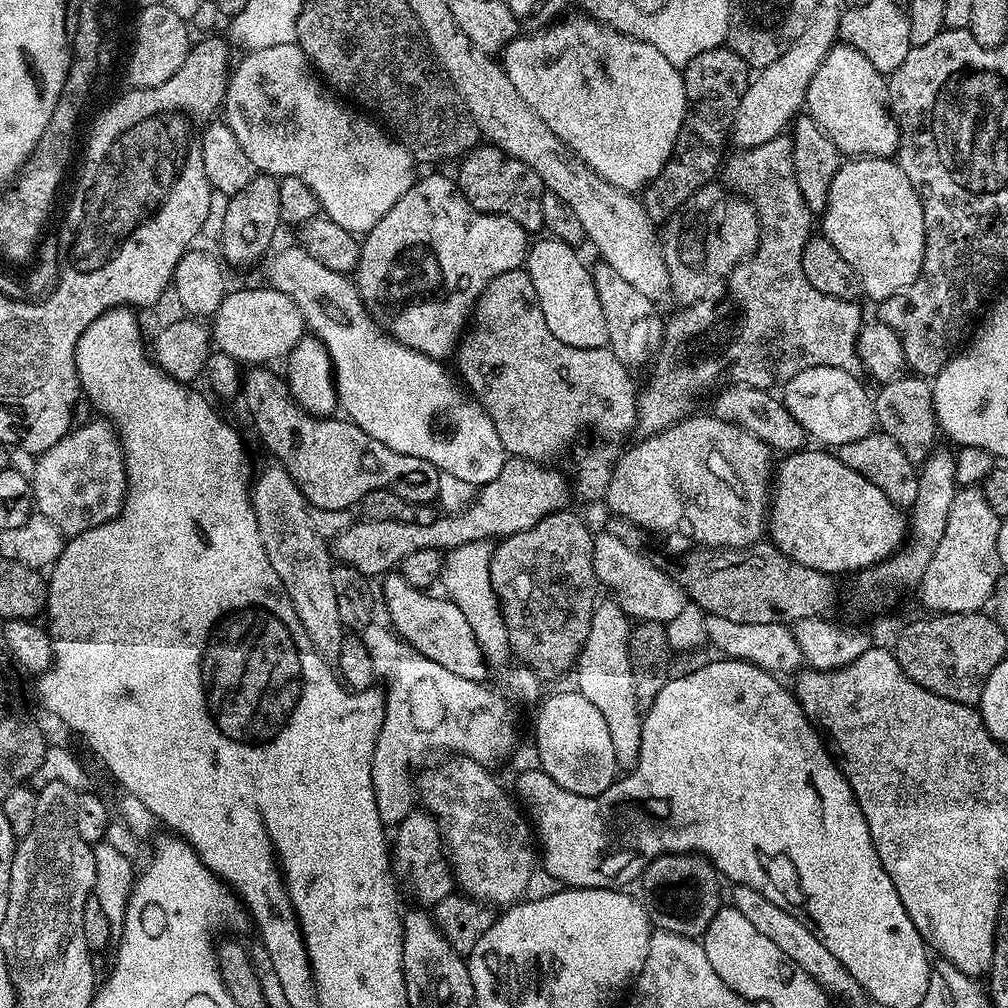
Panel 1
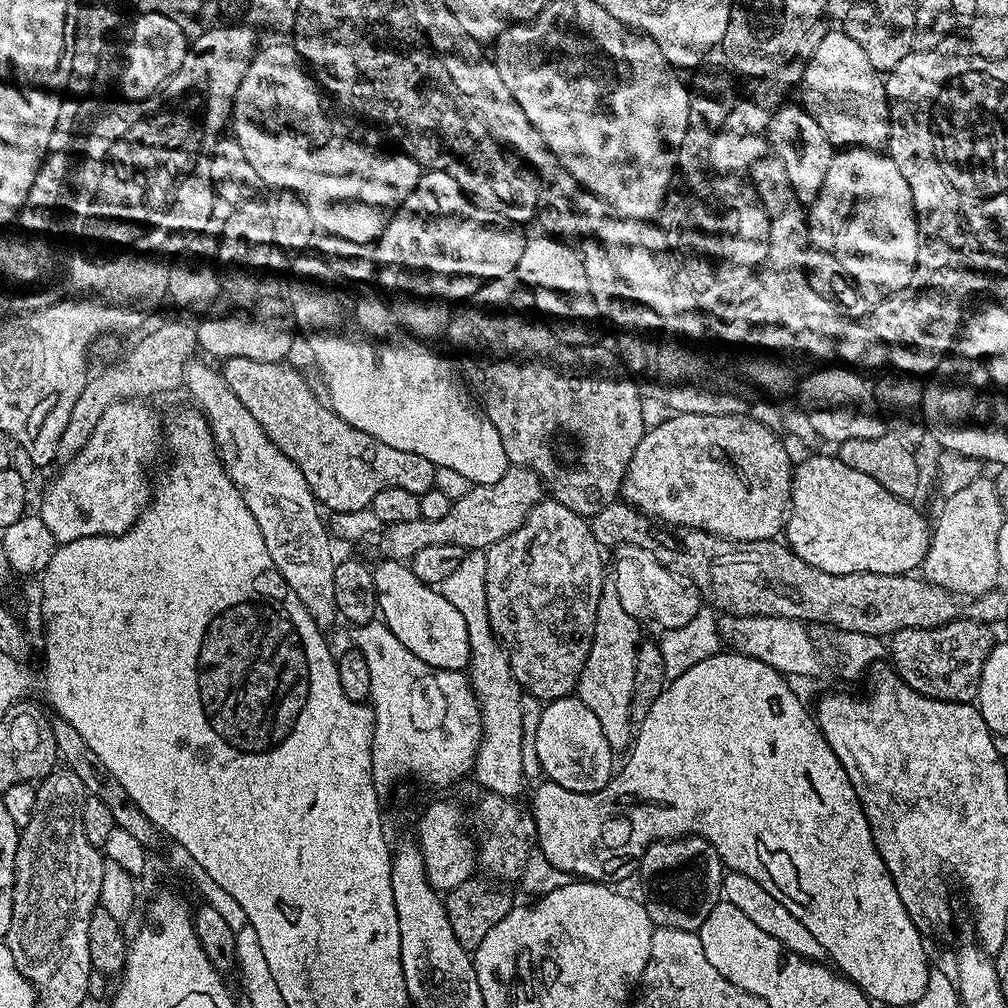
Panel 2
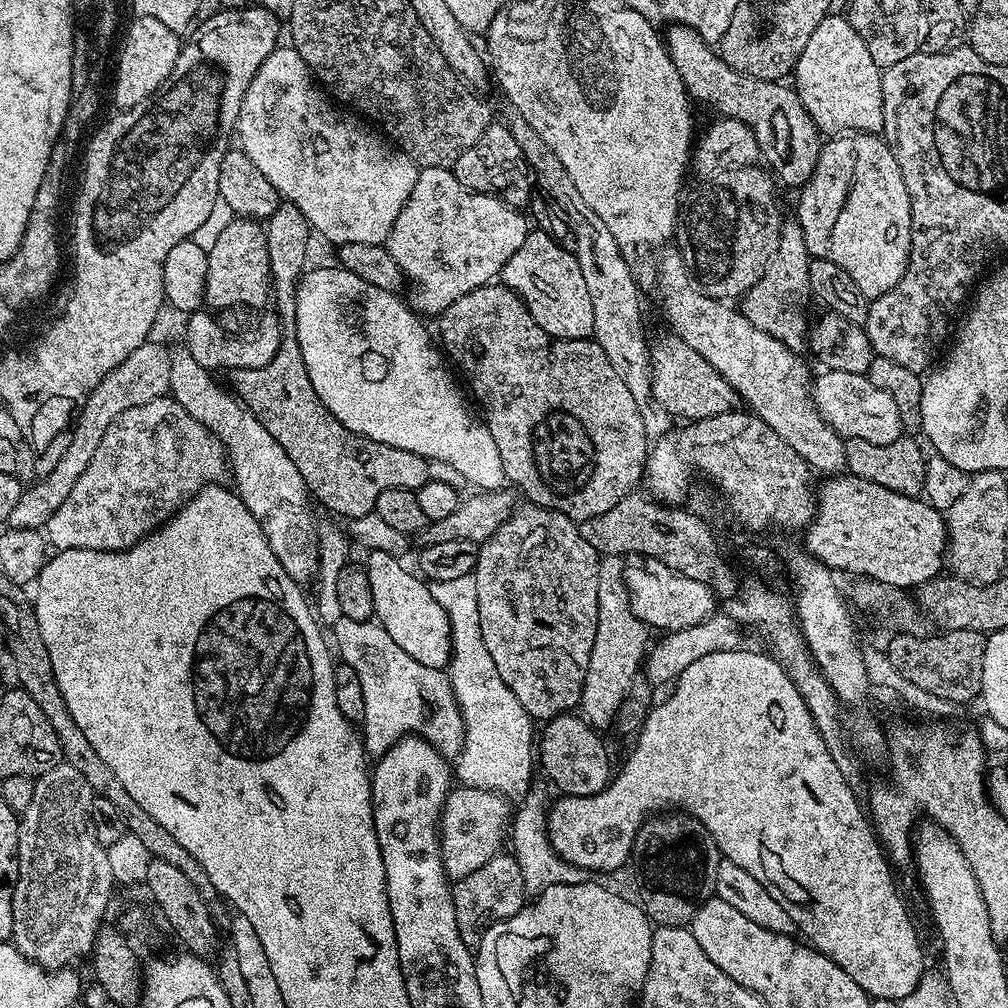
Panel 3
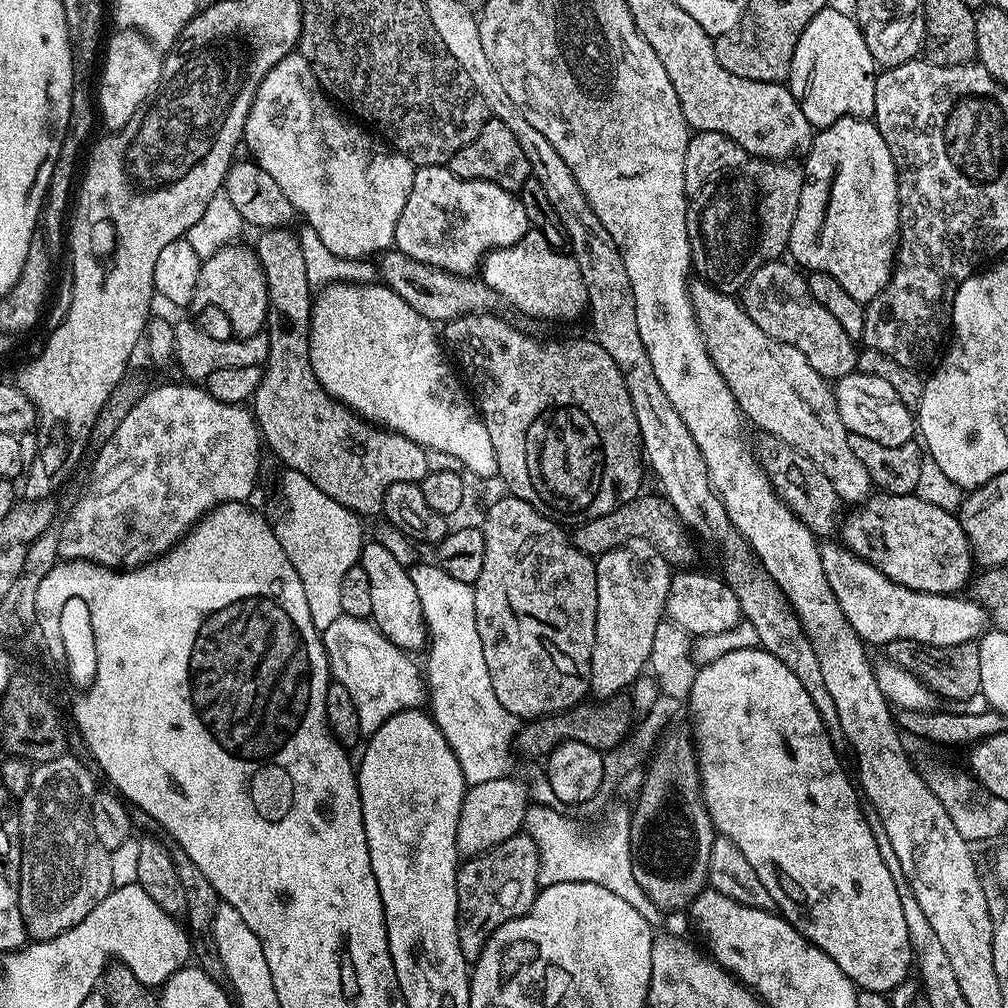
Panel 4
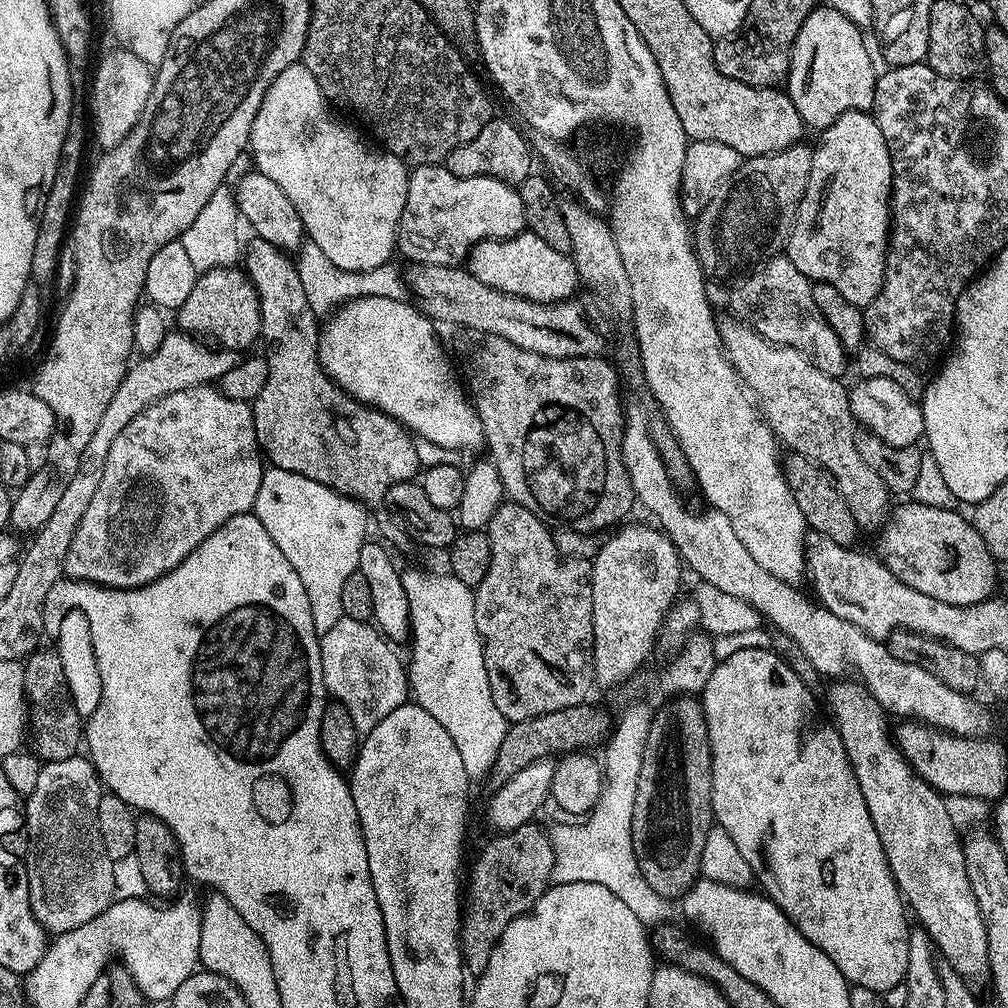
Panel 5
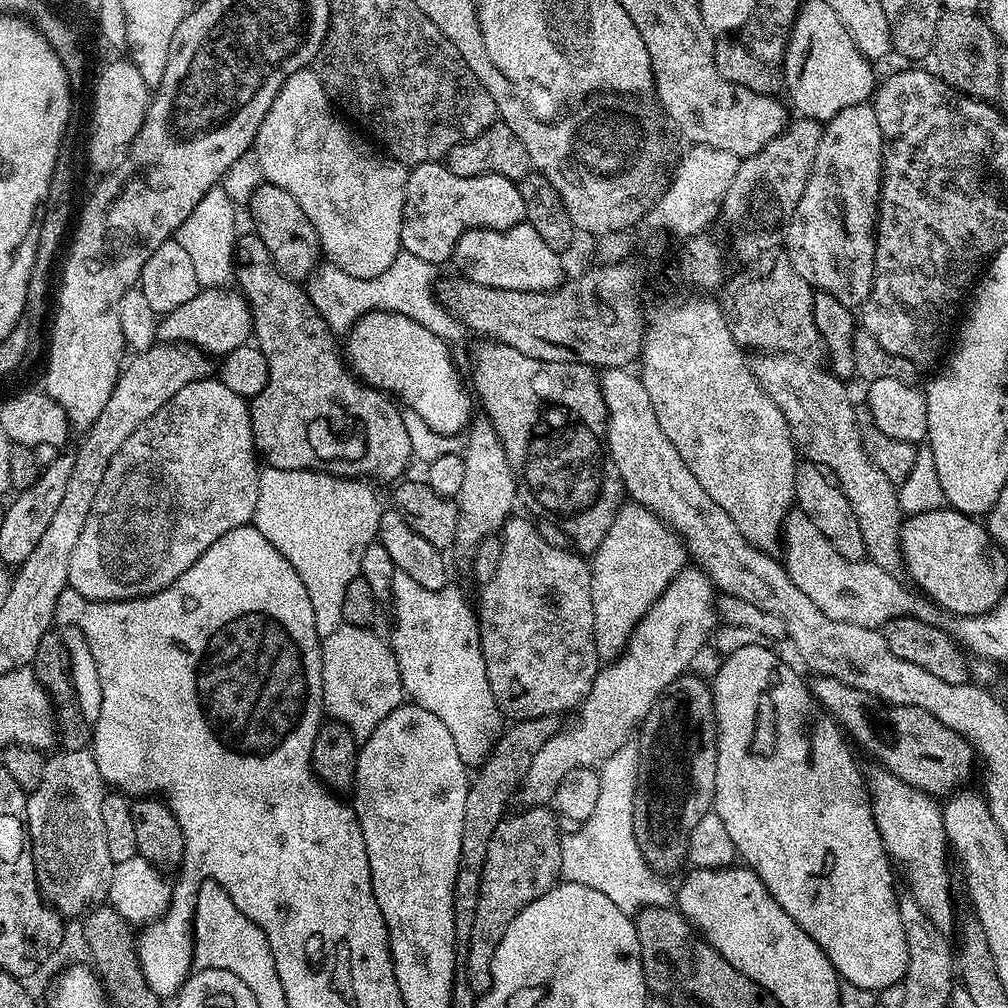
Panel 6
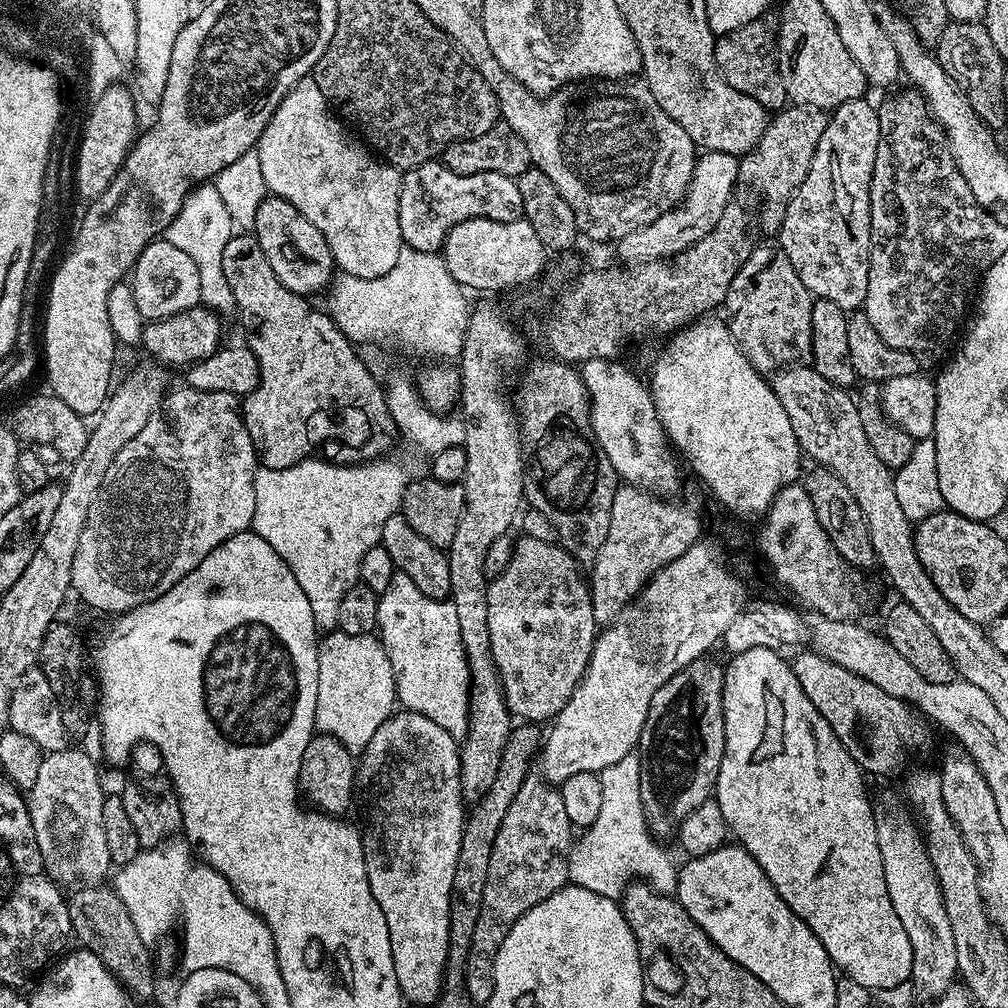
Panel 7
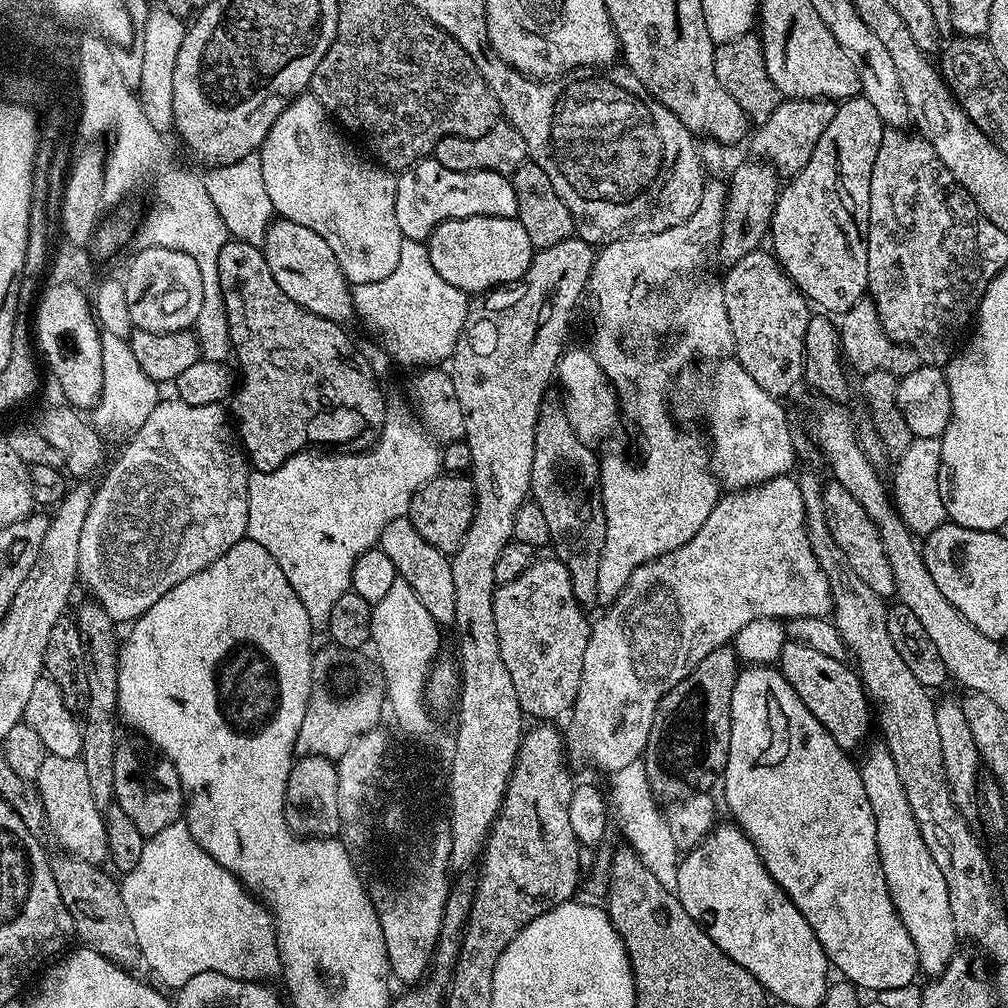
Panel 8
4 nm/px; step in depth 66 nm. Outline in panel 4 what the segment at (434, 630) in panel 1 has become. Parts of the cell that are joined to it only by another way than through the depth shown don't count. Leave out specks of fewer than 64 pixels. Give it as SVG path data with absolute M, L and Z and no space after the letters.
M375 542L365 543L360 551L359 567L364 568L366 578L370 578L372 623L387 640L394 642L394 646L403 648L405 652L416 654L420 647L423 649L430 635L422 612L422 602L418 600L418 590L414 590L414 582L408 569L386 551L386 546Z

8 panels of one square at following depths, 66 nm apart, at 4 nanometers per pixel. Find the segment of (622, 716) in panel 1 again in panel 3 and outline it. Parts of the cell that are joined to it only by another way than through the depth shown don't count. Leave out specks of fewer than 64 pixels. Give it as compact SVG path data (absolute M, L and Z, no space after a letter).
M605 556L600 561L598 570L598 630L594 634L594 650L590 650L590 666L586 670L586 682L582 686L579 711L589 724L597 730L611 729L616 723L616 711L622 706L626 694L632 690L632 679L641 671L649 647L650 629L634 614L630 606L628 591L624 585L625 561L619 556Z

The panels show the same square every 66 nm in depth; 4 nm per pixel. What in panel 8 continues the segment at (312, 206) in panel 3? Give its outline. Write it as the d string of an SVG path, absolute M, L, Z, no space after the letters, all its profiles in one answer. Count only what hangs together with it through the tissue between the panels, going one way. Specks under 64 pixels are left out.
M297 96L284 107L282 114L278 114L258 149L262 182L266 182L266 194L270 194L273 209L283 219L298 222L326 238L326 246L334 250L334 258L338 258L345 280L353 285L378 282L392 273L402 254L404 236L396 217L396 176L371 159L363 160L343 138L341 129L316 96Z

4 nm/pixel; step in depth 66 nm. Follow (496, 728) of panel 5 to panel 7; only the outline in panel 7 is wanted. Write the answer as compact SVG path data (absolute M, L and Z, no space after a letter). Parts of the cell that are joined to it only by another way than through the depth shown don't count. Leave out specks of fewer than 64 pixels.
M393 571L390 582L386 586L386 590L379 593L378 596L378 618L376 619L376 627L378 629L378 639L384 645L386 654L390 658L390 666L396 675L396 699L405 709L411 710L417 716L425 716L430 718L430 722L438 722L438 726L442 726L442 730L446 730L446 734L450 734L458 742L463 741L468 735L468 726L470 721L470 689L473 687L472 669L468 663L468 651L464 649L464 630L460 626L458 618L458 610L452 604L451 599L435 600L426 594L422 594L422 590L418 590L418 586L414 586L414 582L410 582L410 578L406 578L406 574Z

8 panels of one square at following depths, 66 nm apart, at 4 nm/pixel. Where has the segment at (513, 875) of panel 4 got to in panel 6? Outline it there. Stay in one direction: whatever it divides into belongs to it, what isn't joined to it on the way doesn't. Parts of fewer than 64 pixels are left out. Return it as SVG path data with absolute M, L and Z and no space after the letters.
M532 806L524 811L528 812L510 820L501 819L490 838L486 862L480 871L480 893L466 953L466 980L476 994L483 994L490 986L494 950L498 950L498 942L502 942L506 926L510 926L519 912L530 906L530 902L549 892L560 876L562 832L556 829L557 817L553 809L548 806Z

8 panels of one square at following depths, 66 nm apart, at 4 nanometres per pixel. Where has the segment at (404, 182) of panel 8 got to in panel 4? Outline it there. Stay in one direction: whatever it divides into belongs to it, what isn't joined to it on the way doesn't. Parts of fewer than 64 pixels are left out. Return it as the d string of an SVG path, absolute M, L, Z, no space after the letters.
M425 164L417 167L414 186L396 227L395 251L430 267L449 272L454 276L468 278L481 267L489 253L506 246L514 246L530 230L528 215L519 195L499 188L494 182L485 180L463 180L443 164Z

